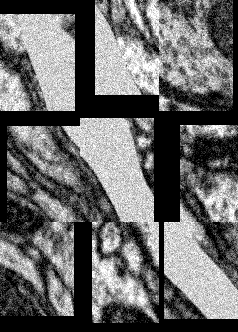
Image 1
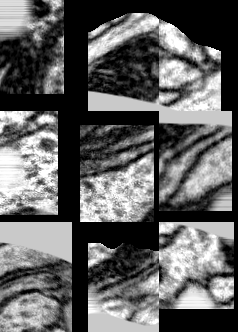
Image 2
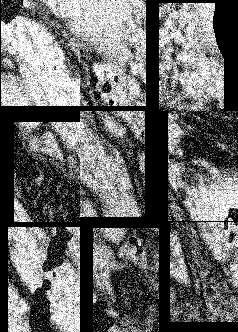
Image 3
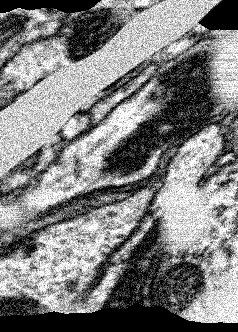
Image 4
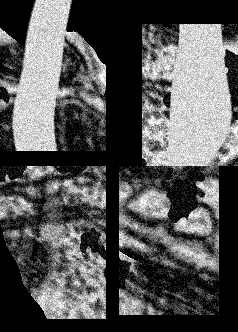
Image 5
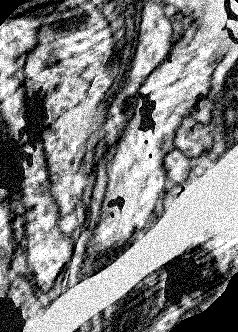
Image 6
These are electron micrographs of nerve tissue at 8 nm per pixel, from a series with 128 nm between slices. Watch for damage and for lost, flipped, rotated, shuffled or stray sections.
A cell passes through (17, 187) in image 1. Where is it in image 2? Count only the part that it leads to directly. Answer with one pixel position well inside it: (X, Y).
(172, 74)

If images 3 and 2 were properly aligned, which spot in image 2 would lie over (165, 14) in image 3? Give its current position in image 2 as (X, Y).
(51, 193)

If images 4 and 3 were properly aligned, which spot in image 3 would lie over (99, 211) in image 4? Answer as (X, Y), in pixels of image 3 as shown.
(181, 205)

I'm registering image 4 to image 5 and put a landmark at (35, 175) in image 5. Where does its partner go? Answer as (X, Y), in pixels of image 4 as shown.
(123, 232)

